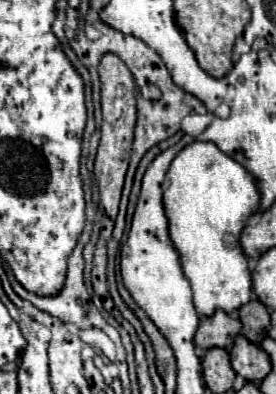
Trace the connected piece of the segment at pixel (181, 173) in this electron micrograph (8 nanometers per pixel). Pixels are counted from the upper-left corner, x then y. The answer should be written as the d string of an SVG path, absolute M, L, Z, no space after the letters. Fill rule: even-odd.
M194 141L182 149L168 169L170 185L162 195L168 219L170 241L180 257L184 277L192 287L192 301L200 317L210 317L216 309L238 311L252 295L248 257L240 247L228 249L222 241L226 233L240 235L248 217L260 205L258 181L234 159L222 155L214 143Z

